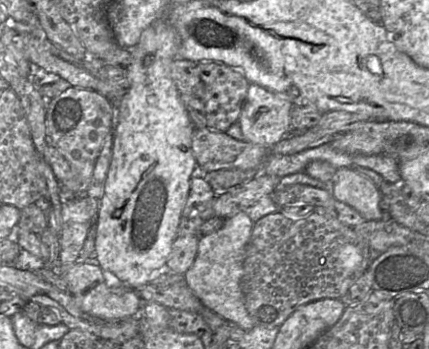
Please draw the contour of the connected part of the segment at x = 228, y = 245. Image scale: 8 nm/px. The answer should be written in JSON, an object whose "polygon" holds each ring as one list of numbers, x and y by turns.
{"polygon":[[239,211,225,218,224,225,217,231,199,238,198,252,192,266,181,276,188,287,199,298,202,304,226,320,235,323,245,331,254,327,244,301,242,280,244,276,244,260,248,242,254,223,244,211]]}

